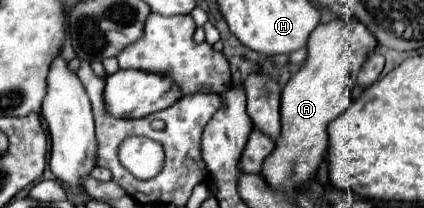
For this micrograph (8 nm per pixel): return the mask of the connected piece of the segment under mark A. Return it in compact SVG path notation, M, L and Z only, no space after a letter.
M334 20L328 24L318 24L314 28L314 32L308 38L306 64L286 82L286 86L282 90L282 106L280 106L282 130L280 130L280 136L276 138L276 146L274 146L272 154L262 164L262 178L272 188L282 190L282 192L292 192L294 188L306 188L316 178L318 166L324 160L326 148L328 148L326 128L336 116L340 116L352 103L352 89L357 82L358 72L360 72L362 62L366 60L368 52L372 52L374 48L376 48L374 36L360 22Z

